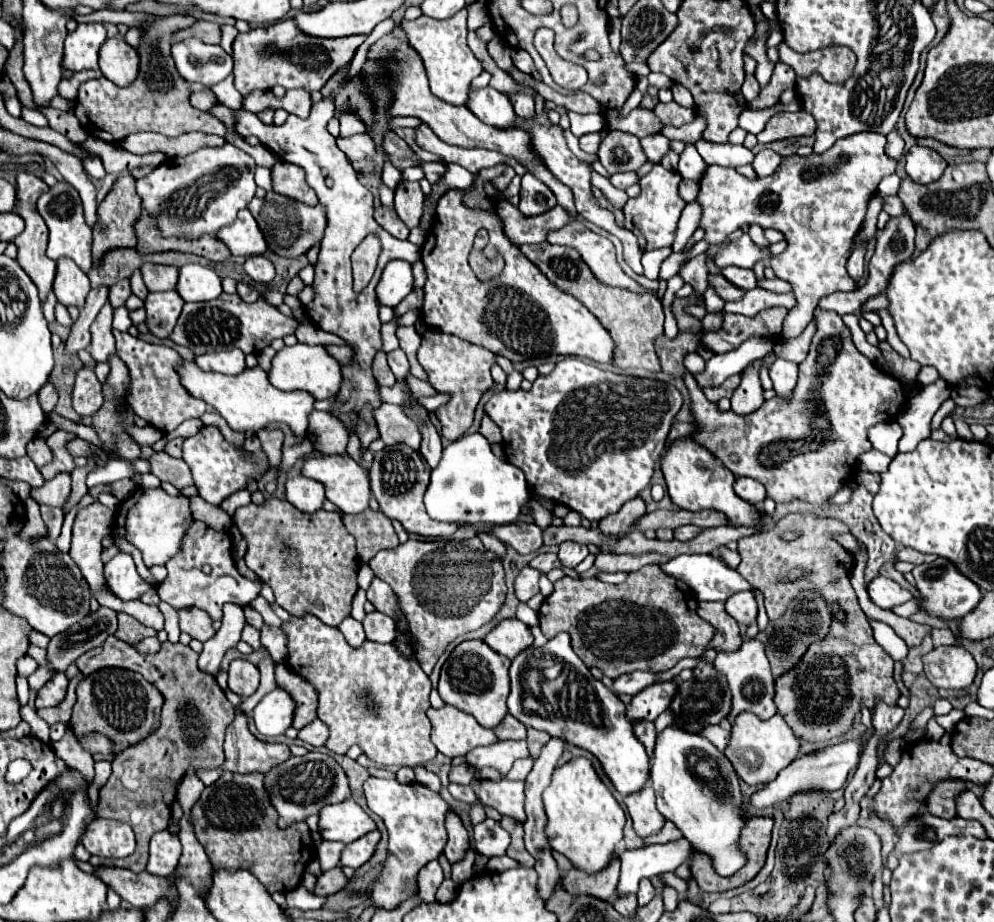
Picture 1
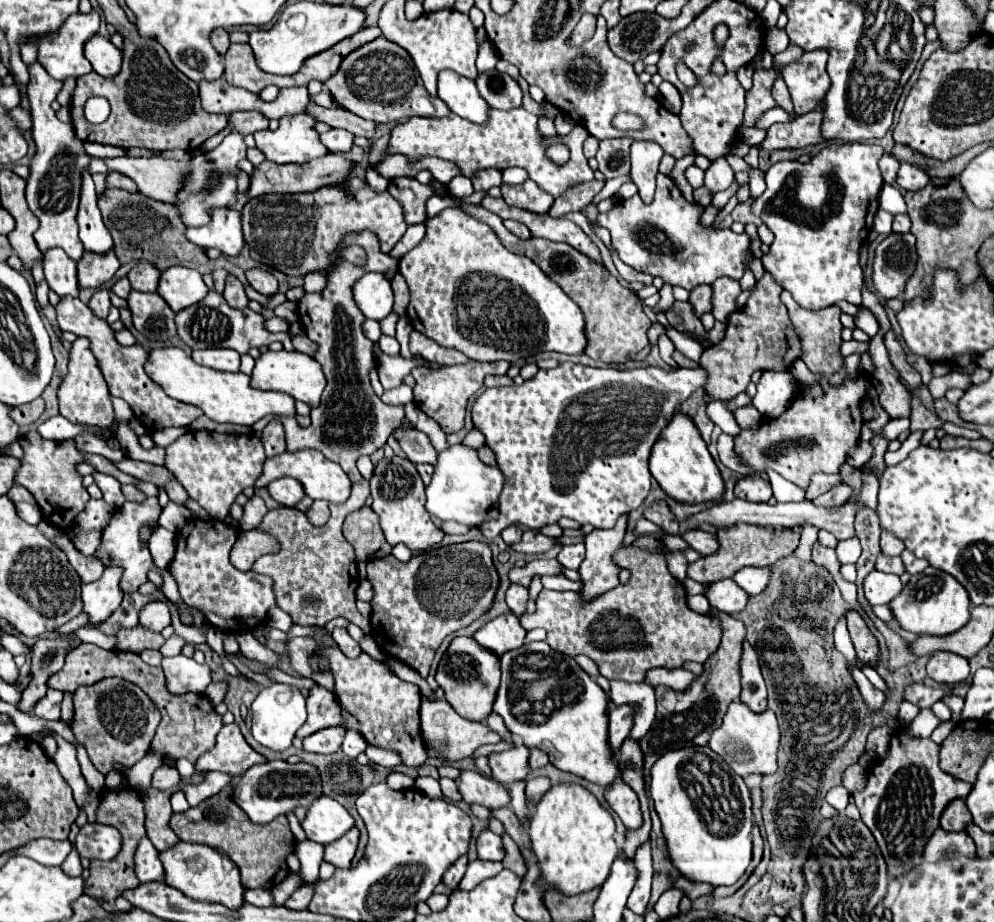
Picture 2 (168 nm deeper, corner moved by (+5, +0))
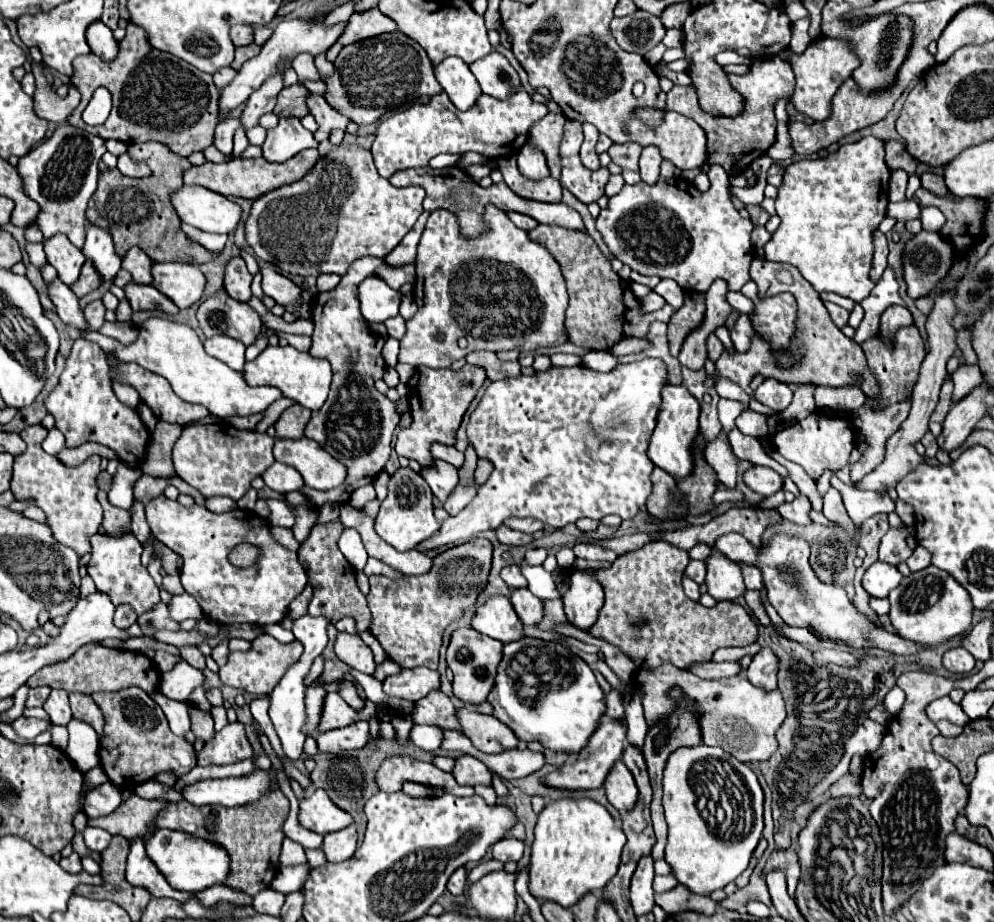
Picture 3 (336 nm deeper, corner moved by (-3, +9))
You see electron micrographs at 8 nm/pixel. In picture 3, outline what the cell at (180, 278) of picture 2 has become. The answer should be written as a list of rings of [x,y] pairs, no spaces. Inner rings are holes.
[[[165,262],[153,264],[153,286],[169,296],[179,308],[189,308],[201,300],[207,278],[195,264]]]

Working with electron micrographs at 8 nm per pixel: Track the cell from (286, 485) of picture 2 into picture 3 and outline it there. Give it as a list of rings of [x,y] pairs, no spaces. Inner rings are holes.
[[[275,462],[273,466],[269,466],[263,472],[263,480],[271,490],[275,490],[279,494],[301,490],[305,486],[301,474],[295,468],[287,466],[287,464],[279,464],[279,462]]]

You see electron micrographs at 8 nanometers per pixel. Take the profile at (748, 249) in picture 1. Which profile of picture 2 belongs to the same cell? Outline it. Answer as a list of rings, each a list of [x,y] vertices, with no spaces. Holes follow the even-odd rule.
[[[659,173],[657,175],[657,191],[655,191],[653,203],[645,205],[639,195],[635,195],[631,199],[625,199],[625,201],[619,201],[609,213],[599,213],[595,225],[609,229],[613,247],[615,247],[619,259],[625,265],[633,267],[635,271],[649,273],[651,277],[661,277],[669,285],[679,285],[679,287],[683,287],[687,291],[693,291],[693,287],[703,285],[703,283],[711,285],[719,277],[731,277],[731,279],[739,281],[741,275],[745,273],[743,251],[749,247],[749,237],[745,233],[743,235],[735,235],[731,229],[703,227],[699,223],[699,213],[703,213],[703,207],[697,205],[697,203],[689,203],[679,193],[675,183],[667,175]]]

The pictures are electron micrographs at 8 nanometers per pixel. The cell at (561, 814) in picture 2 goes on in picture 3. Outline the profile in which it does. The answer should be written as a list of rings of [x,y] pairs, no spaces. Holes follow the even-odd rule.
[[[559,798],[549,802],[541,810],[535,826],[529,868],[531,894],[537,900],[573,906],[583,894],[607,886],[619,868],[623,844],[623,830],[615,828],[613,816],[593,798]]]

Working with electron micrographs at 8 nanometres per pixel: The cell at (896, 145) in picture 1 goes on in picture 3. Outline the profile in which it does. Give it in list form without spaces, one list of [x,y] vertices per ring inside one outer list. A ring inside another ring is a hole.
[[[893,170],[891,180],[889,180],[889,200],[891,202],[901,202],[905,200],[905,188],[907,188],[907,174],[903,170]]]

